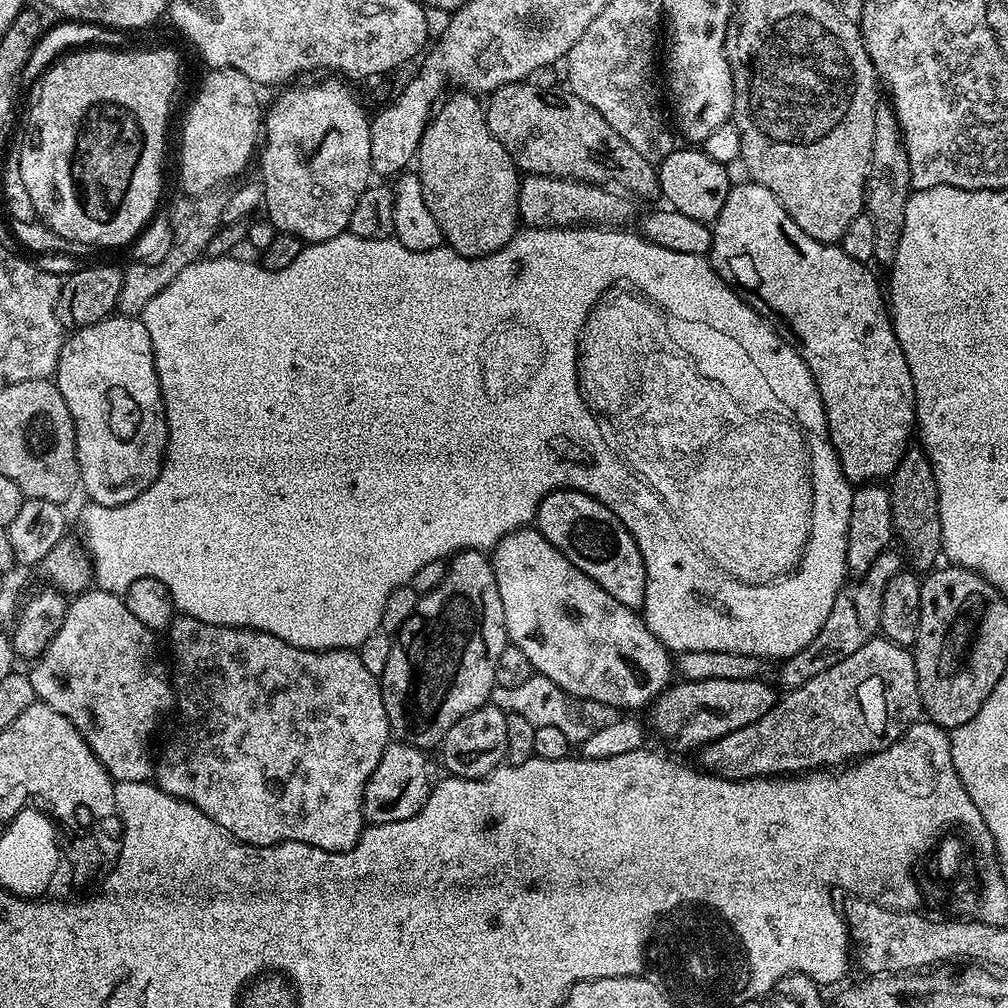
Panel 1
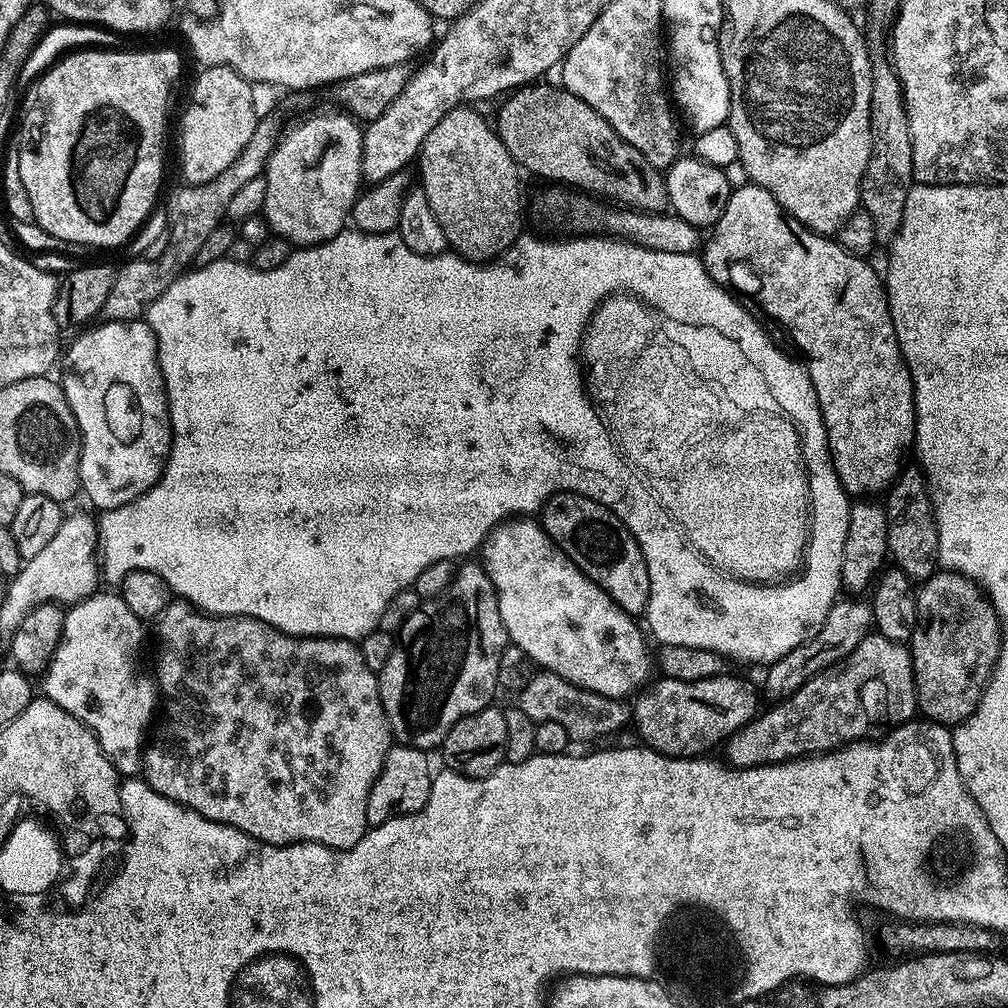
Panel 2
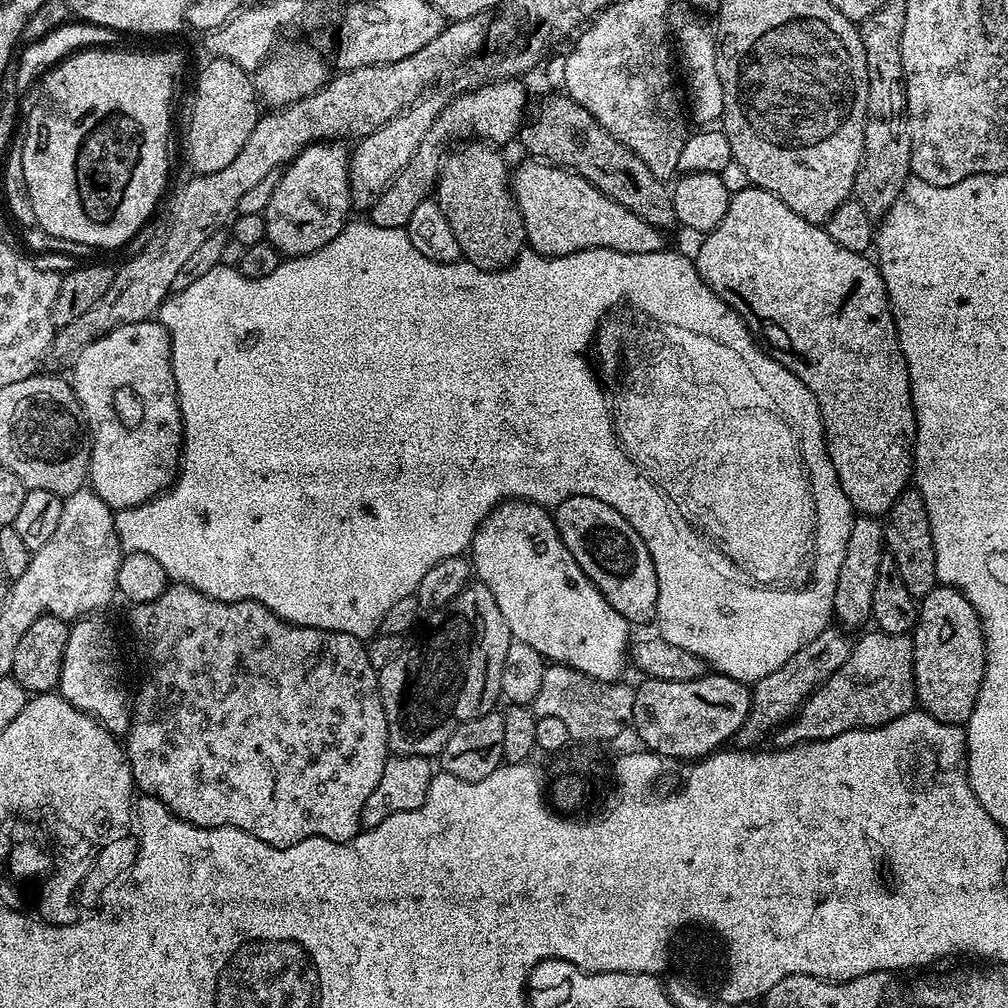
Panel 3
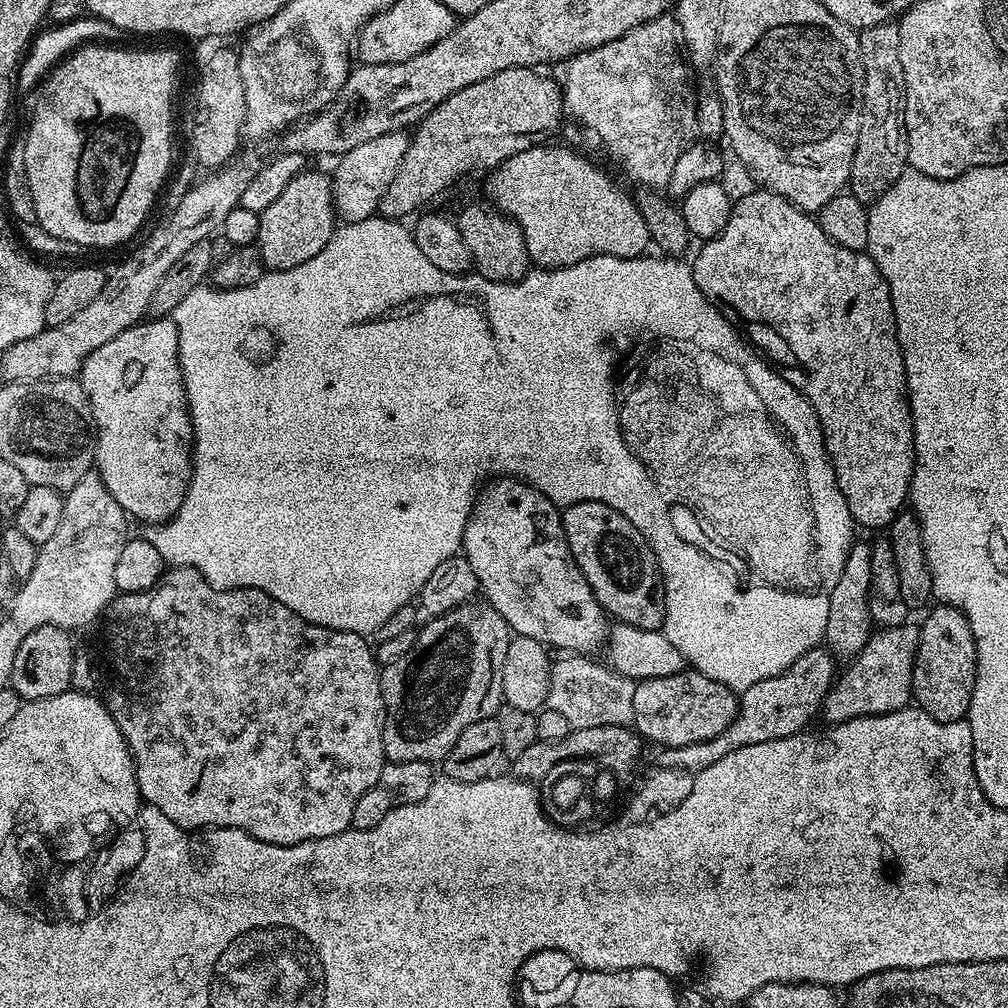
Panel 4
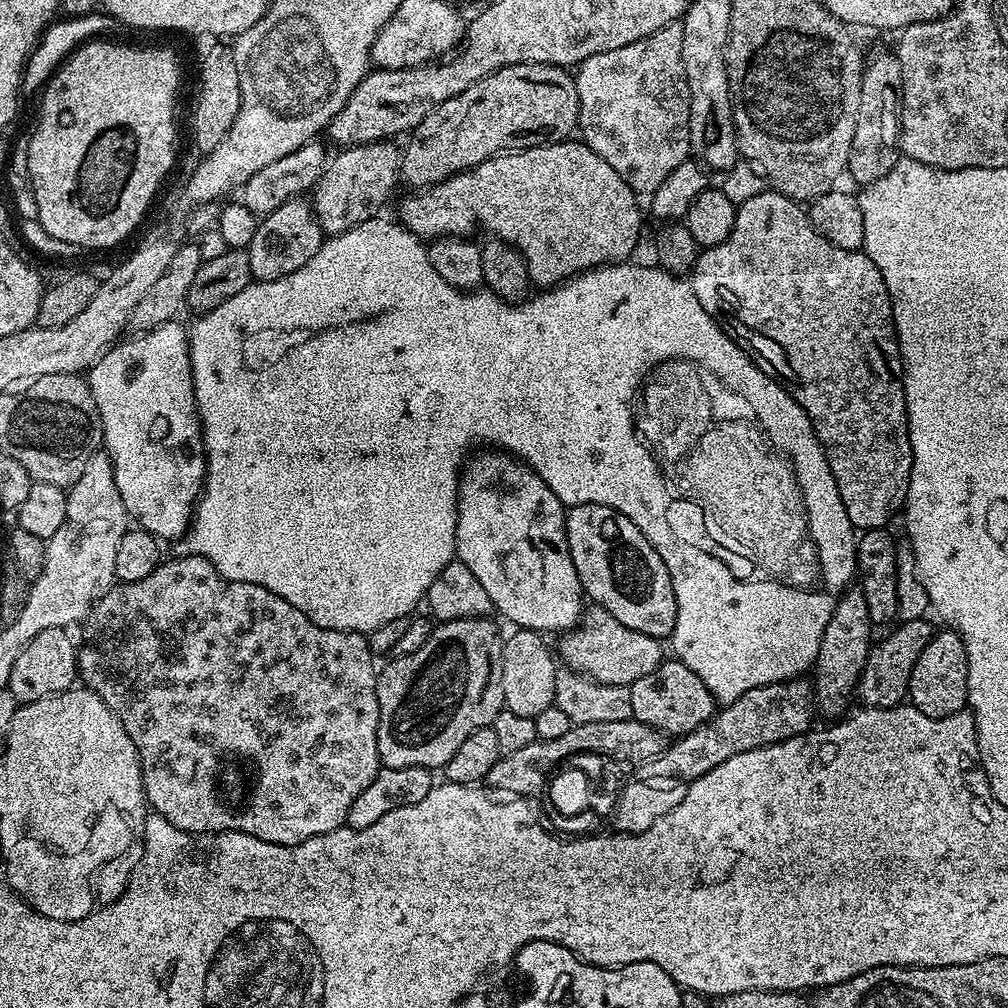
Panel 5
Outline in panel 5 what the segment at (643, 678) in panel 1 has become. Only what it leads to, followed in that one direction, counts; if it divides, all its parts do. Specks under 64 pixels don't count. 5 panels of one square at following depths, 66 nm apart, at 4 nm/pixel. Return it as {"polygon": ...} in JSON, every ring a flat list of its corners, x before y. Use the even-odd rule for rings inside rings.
{"polygon":[[503,450,485,452,488,452,485,456,478,457,473,464,471,461,463,469,458,484,455,559,465,563,482,582,493,609,500,611,512,626,541,634,563,634,575,628,586,611,584,588,578,570,574,570,564,529,566,506,529,464]]}

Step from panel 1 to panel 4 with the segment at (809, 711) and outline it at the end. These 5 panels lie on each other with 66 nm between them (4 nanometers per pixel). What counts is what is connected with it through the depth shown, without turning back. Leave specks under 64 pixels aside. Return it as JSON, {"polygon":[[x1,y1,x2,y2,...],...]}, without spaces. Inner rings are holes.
{"polygon":[[915,623,899,624,893,628,873,631,871,638,862,646,858,655,851,657,848,669,835,677,828,696,822,705,822,716,828,719,829,725,841,724,859,716,881,716,890,714,899,708,909,707,912,700,912,671,914,658,920,645,920,629]]}

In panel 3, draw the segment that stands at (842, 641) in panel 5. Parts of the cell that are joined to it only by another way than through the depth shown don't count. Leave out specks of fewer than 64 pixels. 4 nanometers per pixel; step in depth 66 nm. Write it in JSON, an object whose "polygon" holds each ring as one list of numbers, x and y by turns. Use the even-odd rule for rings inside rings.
{"polygon":[[857,515,850,526,850,538,842,554,842,566,838,569,838,586,834,590,832,611,837,625,863,629,872,619,874,585,878,583,878,566,886,554,883,523,875,516]]}

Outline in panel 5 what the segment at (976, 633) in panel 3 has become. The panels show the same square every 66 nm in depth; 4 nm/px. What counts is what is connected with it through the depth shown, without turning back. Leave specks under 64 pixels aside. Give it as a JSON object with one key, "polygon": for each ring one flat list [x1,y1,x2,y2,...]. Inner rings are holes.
{"polygon":[[955,630,937,631,932,641,918,654,918,662,914,662,914,670,908,681,907,699,913,708,922,710,926,718,941,720,955,712,965,711,968,702,966,678,966,646]]}

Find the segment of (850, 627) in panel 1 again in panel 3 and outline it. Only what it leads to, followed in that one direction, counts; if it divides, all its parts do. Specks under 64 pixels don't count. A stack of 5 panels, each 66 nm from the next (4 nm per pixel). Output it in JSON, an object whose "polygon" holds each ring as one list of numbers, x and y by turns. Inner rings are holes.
{"polygon":[[836,626,824,628,822,634,818,634,818,638,814,638,814,642,802,646,798,650,798,654,794,654,794,658,790,658,790,662,778,666,778,670,774,670,774,674,766,674,766,678,757,680,755,684,751,685,752,708,748,711,744,727,738,733,739,739,742,738,748,743,745,745,759,745,756,743,767,732,768,735,775,733,777,728,787,724,795,716,796,711,808,701,808,696,816,691,826,678,830,678,830,674,834,674,834,670,838,670,842,666,842,662,846,662,846,658,852,652,853,641,847,640,843,634,845,635]]}

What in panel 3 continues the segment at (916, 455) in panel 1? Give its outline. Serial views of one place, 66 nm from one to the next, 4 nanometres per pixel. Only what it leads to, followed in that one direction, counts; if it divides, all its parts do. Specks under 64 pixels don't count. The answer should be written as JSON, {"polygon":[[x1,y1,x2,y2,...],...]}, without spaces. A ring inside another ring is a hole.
{"polygon":[[915,486,905,488,902,495,894,502,894,506,890,506,882,523,887,555,891,556,894,566,898,566,898,574,902,574,902,582,906,585,906,590,910,590,912,597,919,602,926,594,930,594,938,587,930,518,926,510,926,502,922,502,920,489]]}

